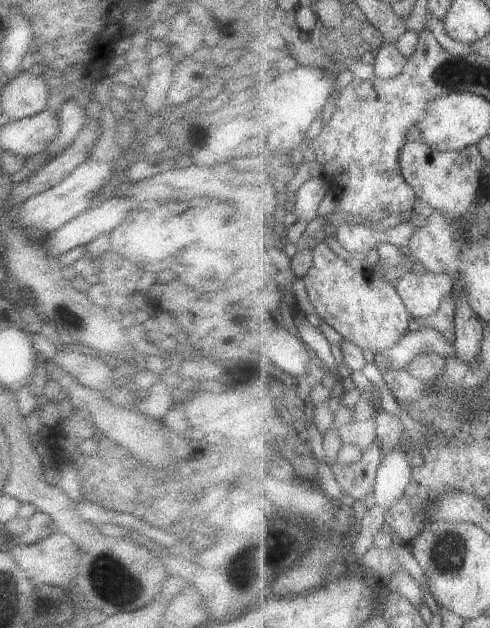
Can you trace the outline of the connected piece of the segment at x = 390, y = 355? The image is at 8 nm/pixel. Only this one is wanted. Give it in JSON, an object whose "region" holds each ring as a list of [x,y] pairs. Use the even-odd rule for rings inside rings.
{"region":[[[423,328],[417,331],[409,331],[399,342],[383,352],[383,356],[389,362],[388,372],[393,370],[405,370],[413,362],[413,357],[419,354],[437,352],[443,358],[456,358],[454,342],[447,336],[433,328]]]}

